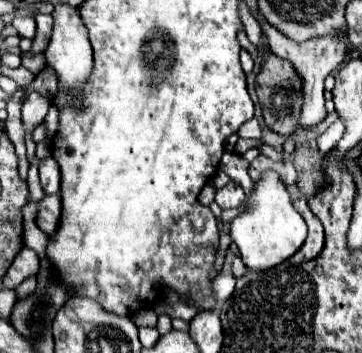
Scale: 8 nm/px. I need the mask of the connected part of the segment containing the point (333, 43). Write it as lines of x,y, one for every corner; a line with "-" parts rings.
258,17
258,23
270,43
272,53
276,53
282,59
292,61
292,65
296,67
296,71
300,73
302,81
304,81
304,107
302,107
302,117
300,117
300,125
302,127
312,127
324,121
326,117
326,109
324,109
324,79
344,61
346,57
346,45
340,41
340,35
324,35
324,37
314,37
308,39
304,43
296,43
288,37
284,37
276,27
272,27
264,17

